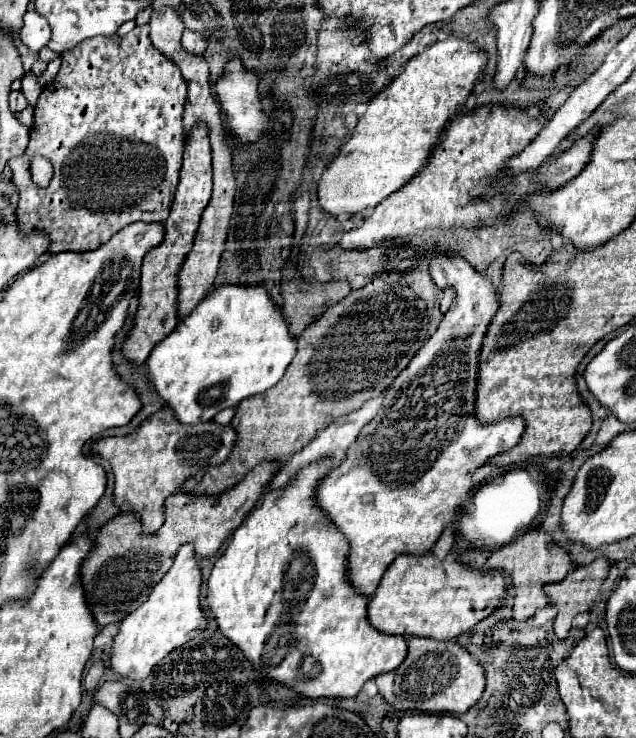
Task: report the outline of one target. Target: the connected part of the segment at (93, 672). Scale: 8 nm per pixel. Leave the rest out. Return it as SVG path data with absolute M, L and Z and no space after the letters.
M96 660L96 662L92 664L92 668L88 670L88 674L86 674L86 678L84 678L86 690L96 690L96 688L98 688L98 682L100 682L100 678L102 678L102 674L104 674L104 668L106 668L104 660Z

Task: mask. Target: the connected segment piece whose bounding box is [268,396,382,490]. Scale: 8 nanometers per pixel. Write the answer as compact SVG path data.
M382 396L376 398L376 400L366 402L360 410L356 410L356 412L352 412L352 414L346 414L346 416L336 418L336 422L332 422L332 426L320 430L320 434L318 434L318 436L316 436L316 438L314 438L314 440L312 440L302 452L296 452L288 462L284 462L284 466L280 468L280 472L278 472L278 474L274 476L274 480L270 482L268 490L274 490L274 488L280 488L280 486L286 486L288 480L294 478L296 472L298 472L302 466L306 466L308 462L314 462L314 460L318 460L318 458L322 458L322 456L332 456L332 458L336 458L336 460L344 460L344 456L346 456L350 444L356 440L356 436L358 436L358 432L362 430L362 426L368 424L368 422L376 416L376 412L380 410L380 406L382 406Z

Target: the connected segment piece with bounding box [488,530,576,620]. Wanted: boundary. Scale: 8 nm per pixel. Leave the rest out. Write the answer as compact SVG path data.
M528 530L526 534L512 540L508 546L496 550L488 560L488 568L504 570L506 574L512 576L514 590L516 590L512 612L516 620L528 620L534 616L538 608L548 606L548 596L542 586L560 582L574 566L576 562L572 560L572 556L564 548L560 548L544 530Z

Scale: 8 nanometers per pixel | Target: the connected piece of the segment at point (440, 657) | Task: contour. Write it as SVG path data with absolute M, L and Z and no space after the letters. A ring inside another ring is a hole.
M408 636L408 656L392 672L380 674L376 678L378 690L386 702L396 710L410 712L454 712L464 714L470 710L482 696L486 688L486 672L482 664L454 640L440 642L418 636Z

